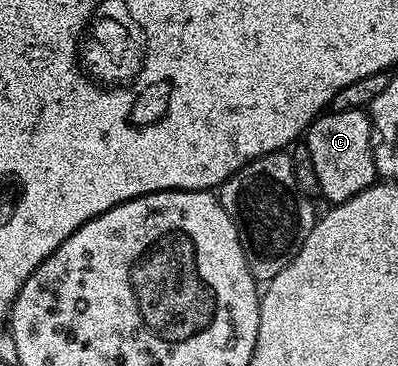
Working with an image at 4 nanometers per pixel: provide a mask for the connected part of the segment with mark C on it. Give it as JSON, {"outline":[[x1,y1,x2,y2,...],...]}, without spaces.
{"outline":[[326,110,304,131,303,143,304,139,313,175,317,178,317,187,326,199,326,204,346,203,351,197,372,187,378,178,377,166,373,160,373,125,364,110]]}

